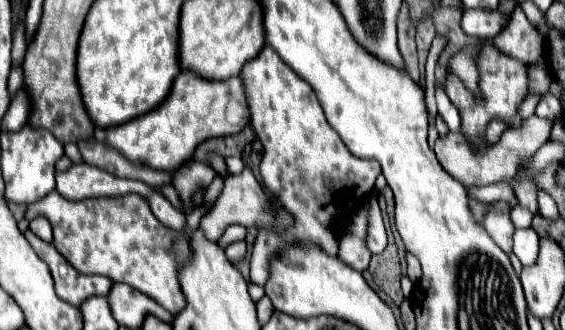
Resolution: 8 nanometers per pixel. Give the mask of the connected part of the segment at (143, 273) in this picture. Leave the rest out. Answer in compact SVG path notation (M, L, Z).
M50 192L40 204L28 204L24 218L31 221L39 215L50 220L54 230L52 244L80 274L98 274L112 282L124 282L156 300L170 314L184 308L176 268L188 260L188 242L184 232L174 232L156 220L144 198L126 194L70 202L58 192Z

